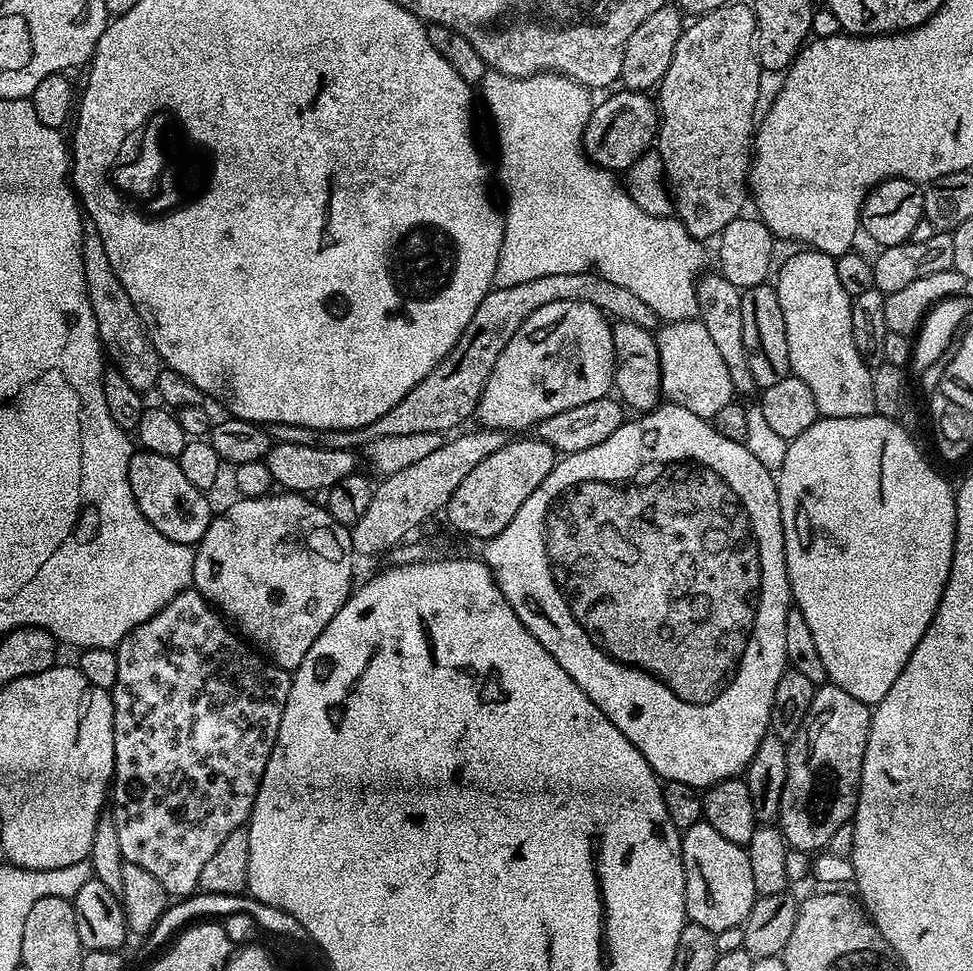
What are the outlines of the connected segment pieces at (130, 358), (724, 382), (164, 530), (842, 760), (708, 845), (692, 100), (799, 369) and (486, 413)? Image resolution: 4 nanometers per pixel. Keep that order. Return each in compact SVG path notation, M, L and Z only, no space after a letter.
M88 222L84 225L84 241L82 242L82 274L84 275L84 295L90 298L90 310L94 310L94 322L98 326L100 347L111 367L116 368L142 394L155 389L156 379L162 367L160 355L154 350L150 338L146 334L146 326L142 326L142 318L138 318L138 310L134 310L134 302L130 302L130 294L126 294L122 282L118 282L118 274L114 274L114 266L110 266L110 257L102 246L102 238L98 238L98 230Z
M699 319L665 323L655 337L659 368L662 370L661 393L669 403L682 406L707 420L724 406L733 403L736 391L730 379L730 370Z
M133 451L128 467L130 490L134 494L134 502L138 502L138 510L146 514L146 518L170 542L195 546L206 534L214 515L214 508L208 505L208 496L198 490L198 486L190 486L186 474L182 474L179 459L145 452Z
M825 682L817 687L802 730L788 744L788 777L782 790L778 827L789 849L819 853L827 849L838 828L851 821L872 720L872 708L837 684Z
M701 822L683 829L680 857L684 863L685 917L714 933L741 927L758 899L747 847L729 842L714 826Z
M726 2L722 7L716 8L712 12L706 12L703 16L695 17L685 27L683 34L678 38L678 46L674 50L674 58L670 58L670 66L658 85L658 93L660 92L660 98L658 96L659 135L656 137L654 144L664 163L664 174L672 194L675 215L684 223L689 234L701 242L708 242L711 236L712 239L719 237L720 231L730 222L734 222L734 218L745 211L744 200L746 204L750 196L748 186L750 149L754 144L754 125L758 120L758 112L756 116L756 103L760 100L760 76L762 77L760 63L757 62L754 55L755 43L756 13L752 11L747 3L732 4L732 2Z
M800 250L793 256L788 256L784 260L784 265L779 268L774 276L774 287L778 294L778 306L782 306L782 322L786 322L786 350L790 350L790 366L792 367L791 375L798 377L806 386L810 386L810 394L814 394L814 402L818 406L820 416L824 418L858 418L859 416L871 416L875 413L874 394L872 393L872 376L873 369L860 356L855 348L854 330L851 326L851 306L852 299L846 294L846 289L842 287L842 282L838 279L838 266L836 265L835 256L827 256L825 252L815 250Z
M550 302L546 306L538 306L518 330L514 330L514 338L506 342L502 354L498 354L498 360L494 362L494 368L486 382L480 400L476 404L475 415L480 416L479 423L485 428L496 428L500 432L509 434L520 434L523 428L531 429L537 424L541 424L546 418L554 418L554 414L562 414L562 410L574 410L574 406L586 406L586 402L594 402L602 398L605 394L611 393L614 388L614 365L616 362L616 351L612 341L612 324L609 317L600 312L590 302Z

